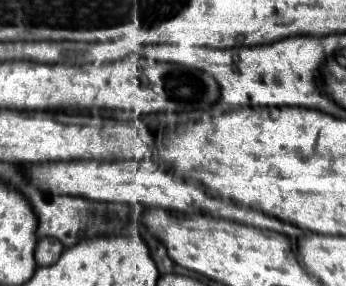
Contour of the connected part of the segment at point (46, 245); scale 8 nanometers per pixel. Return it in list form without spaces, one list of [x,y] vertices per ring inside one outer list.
[[[44,237],[38,241],[36,245],[36,263],[40,267],[46,267],[46,265],[52,265],[58,261],[58,257],[62,255],[64,247],[58,239],[52,239],[52,237]]]

